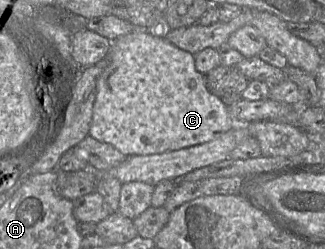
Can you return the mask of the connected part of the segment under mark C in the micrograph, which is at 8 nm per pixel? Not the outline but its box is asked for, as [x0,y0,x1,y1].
[89,29,235,156]

